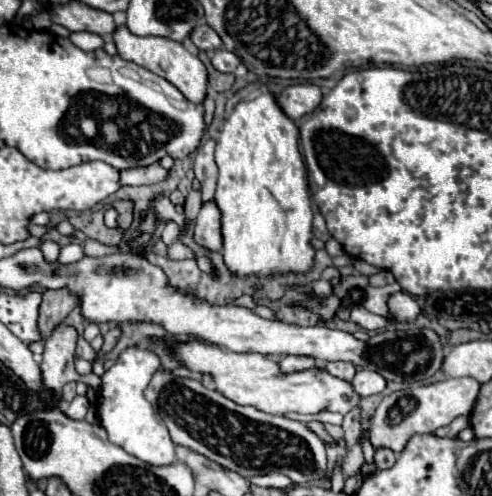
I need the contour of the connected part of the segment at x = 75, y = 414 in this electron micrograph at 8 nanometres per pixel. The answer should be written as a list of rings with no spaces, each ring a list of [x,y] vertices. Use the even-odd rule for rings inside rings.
[[[77,395],[77,397],[69,403],[69,407],[67,407],[65,415],[67,415],[67,417],[71,417],[71,419],[77,419],[77,421],[83,421],[83,419],[85,419],[85,415],[87,415],[87,407],[89,407],[87,397]]]

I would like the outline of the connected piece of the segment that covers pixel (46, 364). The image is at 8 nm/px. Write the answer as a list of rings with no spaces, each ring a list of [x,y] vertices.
[[[57,327],[51,337],[45,339],[45,353],[41,361],[43,385],[61,391],[61,387],[69,381],[79,381],[79,373],[75,371],[75,341],[77,331],[73,327]]]

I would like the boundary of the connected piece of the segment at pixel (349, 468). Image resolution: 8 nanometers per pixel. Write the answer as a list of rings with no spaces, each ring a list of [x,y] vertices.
[[[355,443],[353,447],[347,449],[347,457],[345,457],[345,461],[343,461],[343,471],[345,471],[345,475],[357,475],[363,463],[365,463],[365,457],[363,457],[361,443]]]

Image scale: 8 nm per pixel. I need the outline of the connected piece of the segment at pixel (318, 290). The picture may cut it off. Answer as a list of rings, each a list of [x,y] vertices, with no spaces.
[[[325,279],[315,281],[311,287],[313,287],[315,295],[317,295],[317,297],[321,297],[321,299],[327,299],[327,297],[331,297],[331,295],[333,295],[333,285],[331,285],[329,281],[325,281]]]

